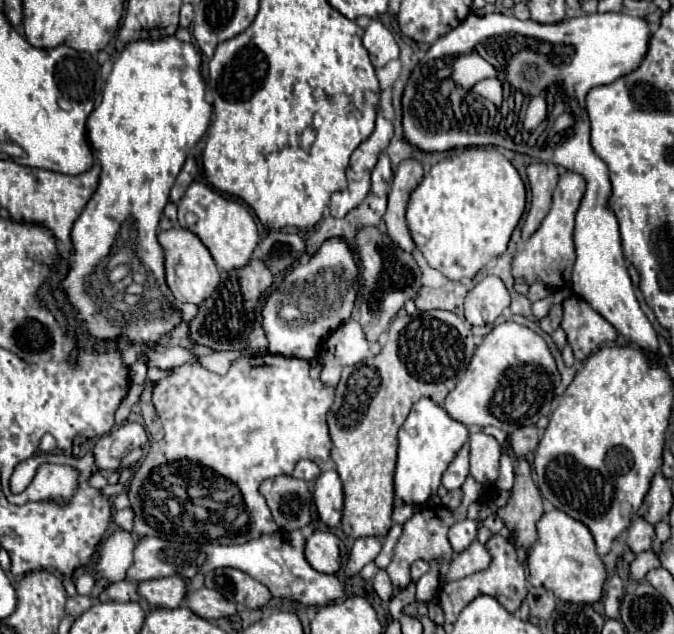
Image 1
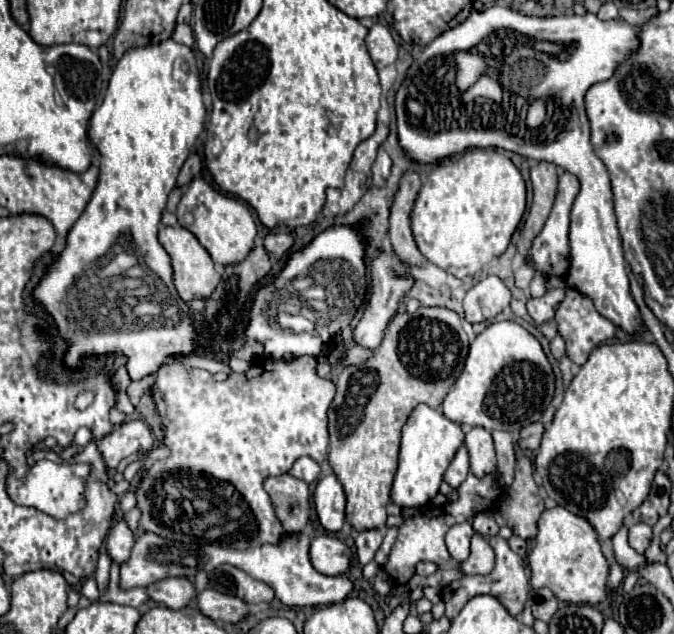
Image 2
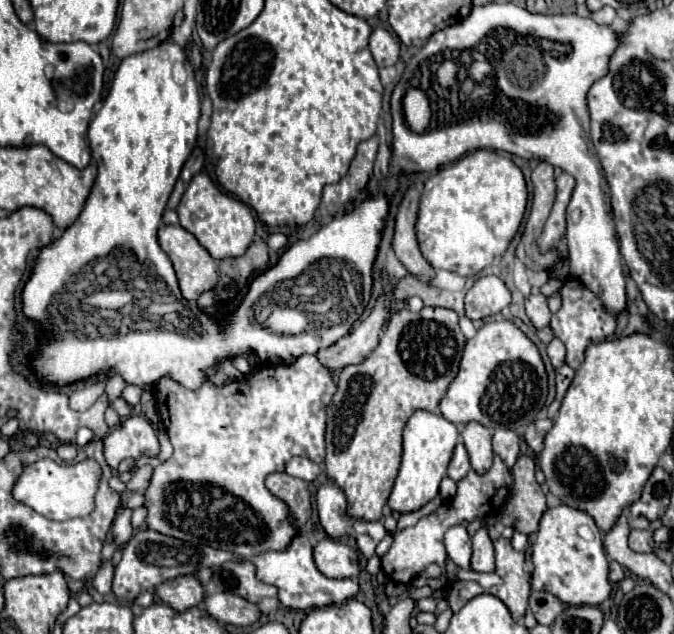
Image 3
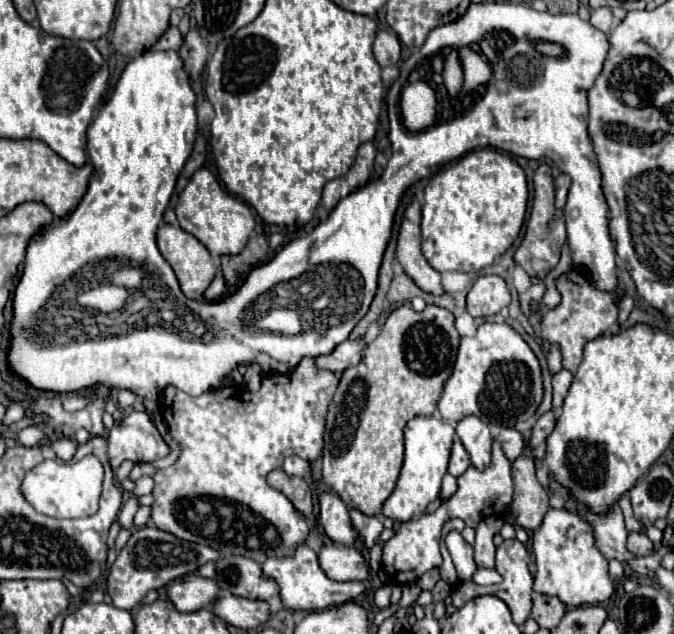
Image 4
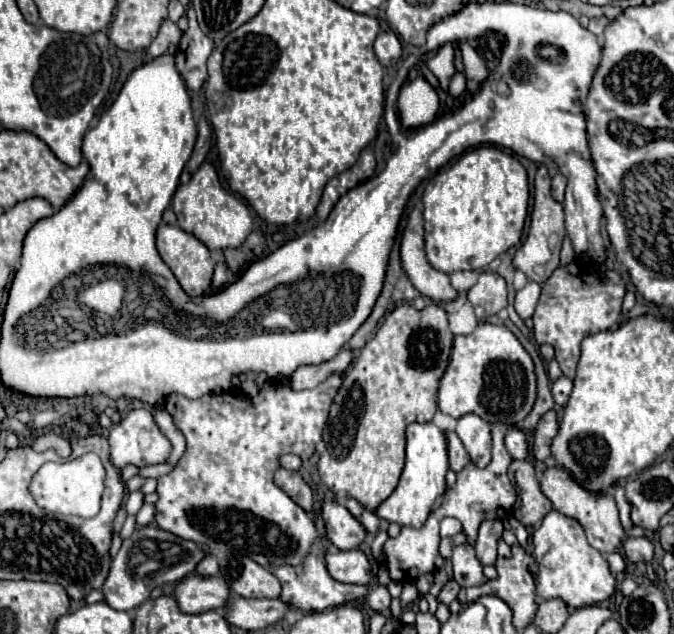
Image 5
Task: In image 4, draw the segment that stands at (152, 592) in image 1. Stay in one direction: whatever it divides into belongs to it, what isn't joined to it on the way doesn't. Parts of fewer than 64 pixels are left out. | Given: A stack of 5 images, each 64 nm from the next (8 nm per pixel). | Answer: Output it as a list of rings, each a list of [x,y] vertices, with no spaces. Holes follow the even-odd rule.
[[[188,574],[170,582],[166,594],[178,612],[194,612],[214,602],[218,596],[218,584],[200,574]]]

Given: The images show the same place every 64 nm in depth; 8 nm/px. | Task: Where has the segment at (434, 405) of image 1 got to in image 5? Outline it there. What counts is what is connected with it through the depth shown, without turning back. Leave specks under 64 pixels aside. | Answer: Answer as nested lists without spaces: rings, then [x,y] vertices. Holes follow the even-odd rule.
[[[412,422],[406,428],[406,466],[402,470],[396,490],[378,506],[376,514],[400,526],[422,526],[432,504],[444,494],[444,476],[448,472],[448,444],[446,432],[432,422]]]

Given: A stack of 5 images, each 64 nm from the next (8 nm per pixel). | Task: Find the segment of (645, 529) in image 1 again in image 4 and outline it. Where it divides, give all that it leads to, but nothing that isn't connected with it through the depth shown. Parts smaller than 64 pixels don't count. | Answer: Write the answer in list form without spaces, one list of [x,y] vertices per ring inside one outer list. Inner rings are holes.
[[[630,532],[628,534],[628,550],[632,554],[646,556],[646,554],[650,554],[654,550],[654,544],[652,544],[652,540],[644,532]]]

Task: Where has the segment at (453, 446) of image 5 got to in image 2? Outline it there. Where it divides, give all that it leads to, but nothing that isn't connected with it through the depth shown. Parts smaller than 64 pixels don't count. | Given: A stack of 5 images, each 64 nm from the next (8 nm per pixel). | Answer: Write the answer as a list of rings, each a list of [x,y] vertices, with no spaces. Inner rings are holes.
[[[460,446],[458,454],[454,456],[454,460],[450,462],[450,466],[448,466],[446,474],[444,474],[444,482],[448,482],[452,488],[458,488],[466,480],[468,470],[470,470],[468,450],[466,450],[466,446]]]

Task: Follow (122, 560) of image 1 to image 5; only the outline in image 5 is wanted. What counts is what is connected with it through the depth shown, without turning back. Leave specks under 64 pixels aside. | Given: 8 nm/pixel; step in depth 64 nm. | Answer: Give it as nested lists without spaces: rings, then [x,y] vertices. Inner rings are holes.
[[[136,490],[136,492],[130,492],[130,496],[128,496],[126,504],[124,504],[124,508],[126,508],[126,514],[136,514],[136,512],[142,508],[142,498],[144,498],[144,494],[142,494],[140,490]]]

